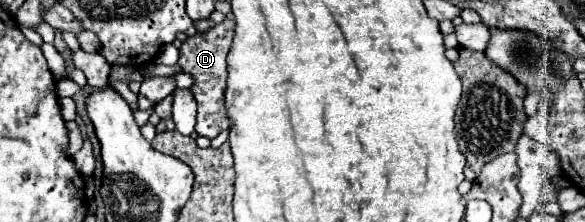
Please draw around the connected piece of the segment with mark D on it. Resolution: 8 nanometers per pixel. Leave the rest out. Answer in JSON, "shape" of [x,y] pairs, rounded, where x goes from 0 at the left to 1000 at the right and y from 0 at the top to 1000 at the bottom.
{"shape":[[[383,90],[379,108],[366,117],[352,153],[332,153],[308,207],[308,270],[304,297],[311,324],[321,324],[332,351],[332,387],[325,396],[335,459],[338,459],[338,532],[335,532],[335,595],[338,613],[369,622],[379,586],[393,577],[386,477],[383,477],[383,414],[386,414],[386,252],[393,234],[393,198],[400,171],[400,90]]]}

